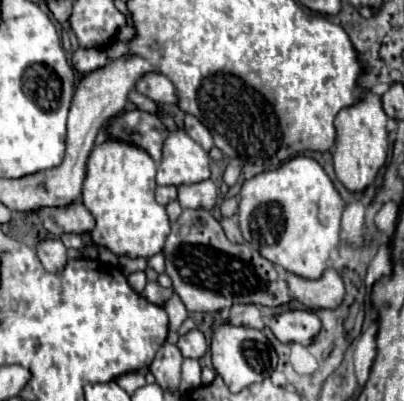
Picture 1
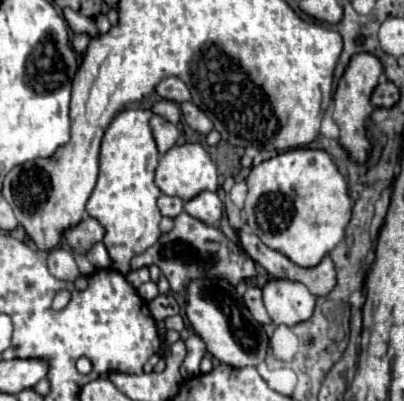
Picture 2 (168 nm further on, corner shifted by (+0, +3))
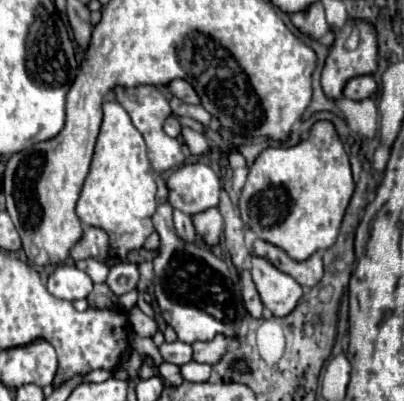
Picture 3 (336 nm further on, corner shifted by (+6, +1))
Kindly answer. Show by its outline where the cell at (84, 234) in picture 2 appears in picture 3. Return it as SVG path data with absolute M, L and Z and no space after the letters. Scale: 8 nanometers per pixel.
M86 227L80 241L72 247L70 257L74 261L88 259L88 257L98 259L98 261L106 261L108 259L108 235L106 235L106 231L98 229L98 227Z

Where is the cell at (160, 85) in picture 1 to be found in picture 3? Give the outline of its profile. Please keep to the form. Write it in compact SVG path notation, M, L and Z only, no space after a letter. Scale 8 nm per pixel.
M174 79L168 83L168 91L178 97L184 99L184 103L198 103L198 95L192 91L192 85L186 83L184 79Z

